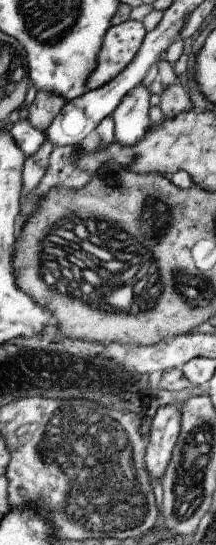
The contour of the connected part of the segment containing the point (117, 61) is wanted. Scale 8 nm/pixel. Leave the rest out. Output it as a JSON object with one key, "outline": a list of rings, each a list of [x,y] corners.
{"outline":[[[129,19],[106,34],[98,66],[89,80],[88,90],[101,88],[118,77],[141,52],[148,32],[141,21]]]}

